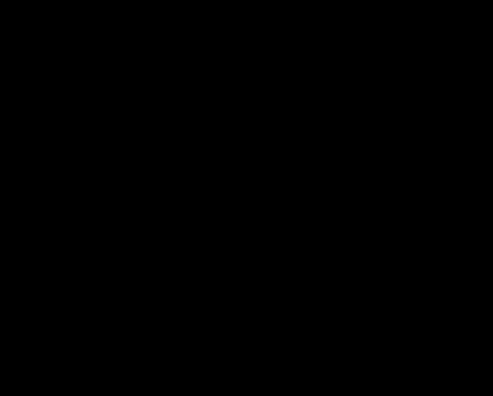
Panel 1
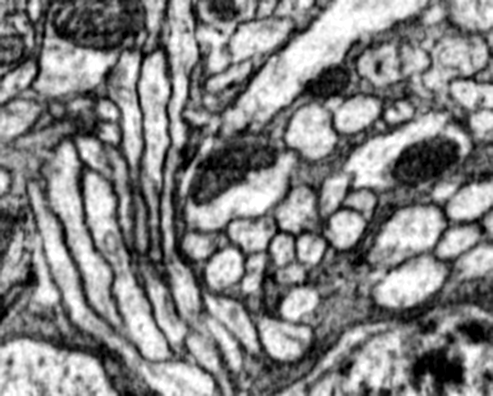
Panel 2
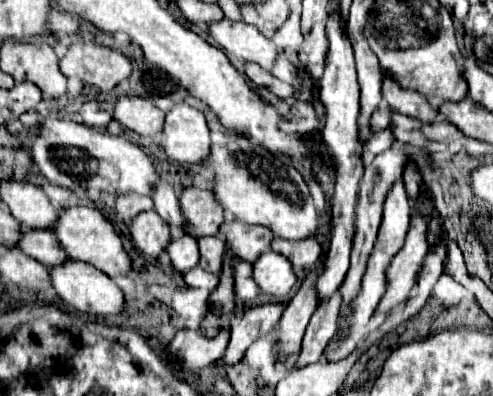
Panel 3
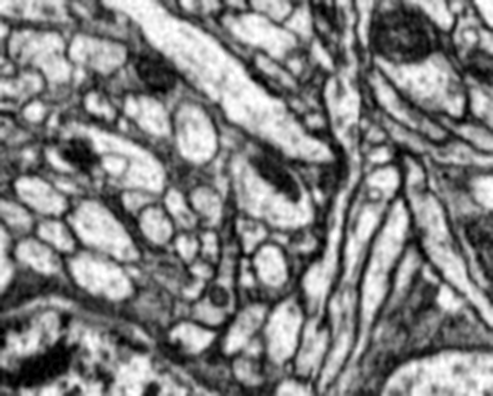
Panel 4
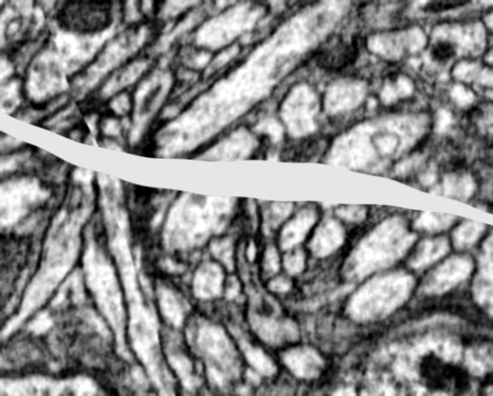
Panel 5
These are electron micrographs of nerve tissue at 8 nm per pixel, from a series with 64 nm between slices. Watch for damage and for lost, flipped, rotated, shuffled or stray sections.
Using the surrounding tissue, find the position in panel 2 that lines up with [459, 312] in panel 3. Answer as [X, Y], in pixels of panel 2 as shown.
[30, 319]

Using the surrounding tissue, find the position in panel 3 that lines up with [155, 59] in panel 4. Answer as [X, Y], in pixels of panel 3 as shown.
[158, 72]

